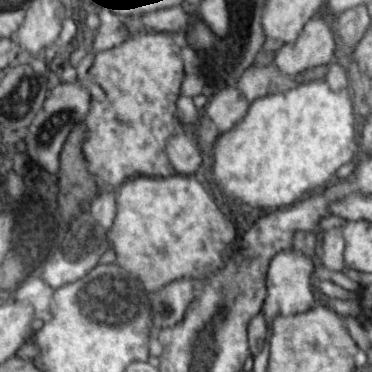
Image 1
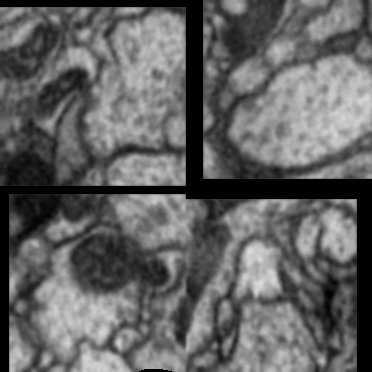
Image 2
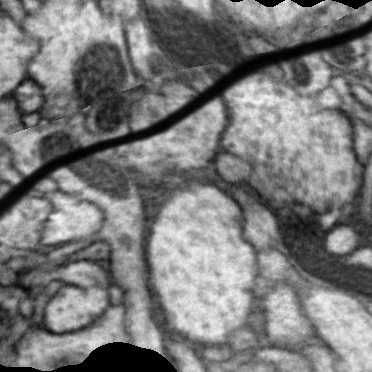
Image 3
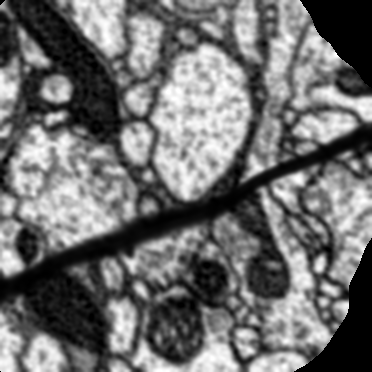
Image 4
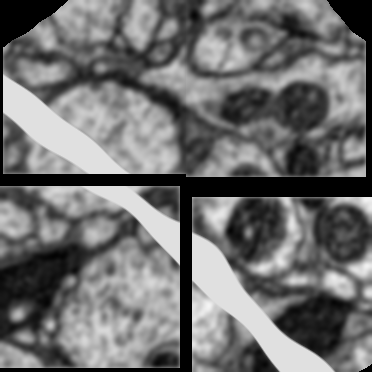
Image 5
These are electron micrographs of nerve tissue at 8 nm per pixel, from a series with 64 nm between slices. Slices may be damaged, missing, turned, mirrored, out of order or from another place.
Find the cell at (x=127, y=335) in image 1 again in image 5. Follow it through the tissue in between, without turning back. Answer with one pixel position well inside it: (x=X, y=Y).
(x=364, y=231)

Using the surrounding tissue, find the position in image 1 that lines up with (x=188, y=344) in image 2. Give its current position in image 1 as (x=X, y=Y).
(x=223, y=366)

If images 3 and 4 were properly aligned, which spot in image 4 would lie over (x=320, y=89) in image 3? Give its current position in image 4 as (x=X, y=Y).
(x=14, y=217)

